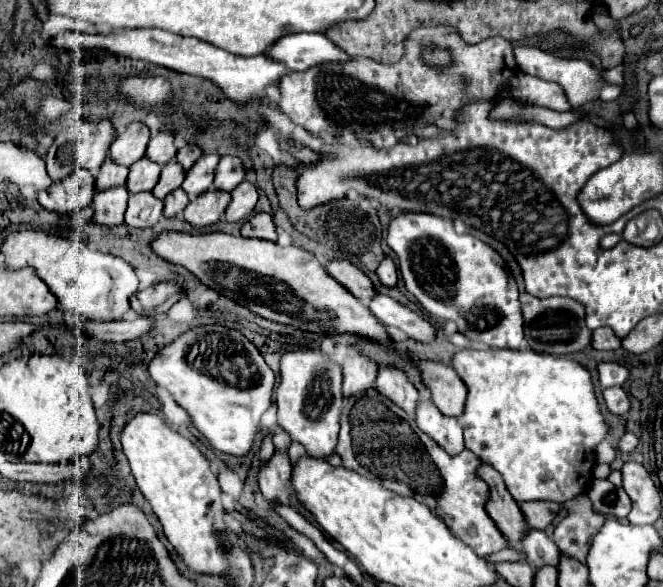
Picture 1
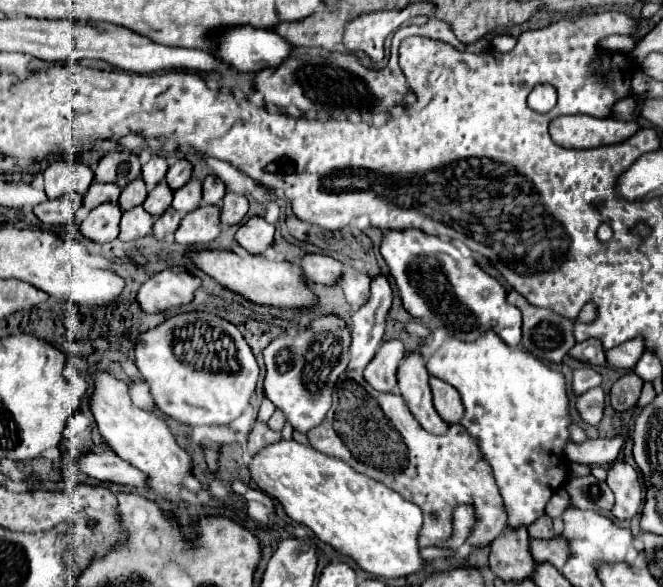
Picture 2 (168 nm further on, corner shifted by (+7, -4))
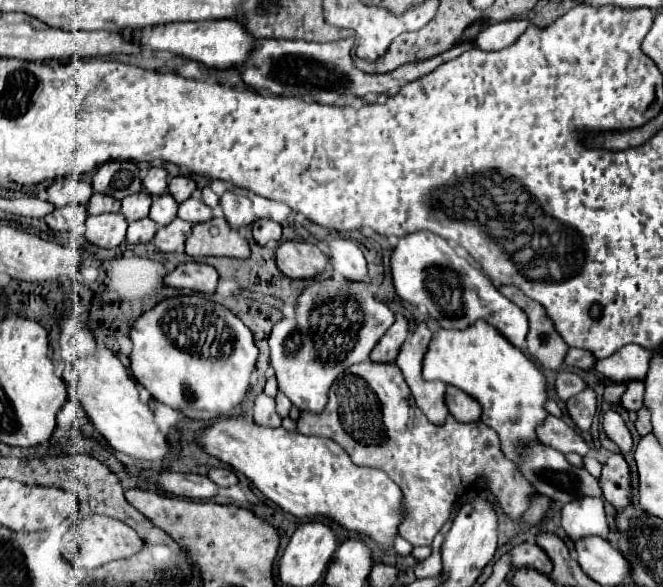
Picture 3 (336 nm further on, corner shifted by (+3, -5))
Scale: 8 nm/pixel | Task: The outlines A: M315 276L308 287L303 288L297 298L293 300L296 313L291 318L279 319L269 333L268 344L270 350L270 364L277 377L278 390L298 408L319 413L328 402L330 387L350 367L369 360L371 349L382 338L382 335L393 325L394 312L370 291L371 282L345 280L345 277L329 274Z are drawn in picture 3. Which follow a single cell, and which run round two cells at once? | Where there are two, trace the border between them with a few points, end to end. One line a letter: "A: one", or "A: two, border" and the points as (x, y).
A: one

